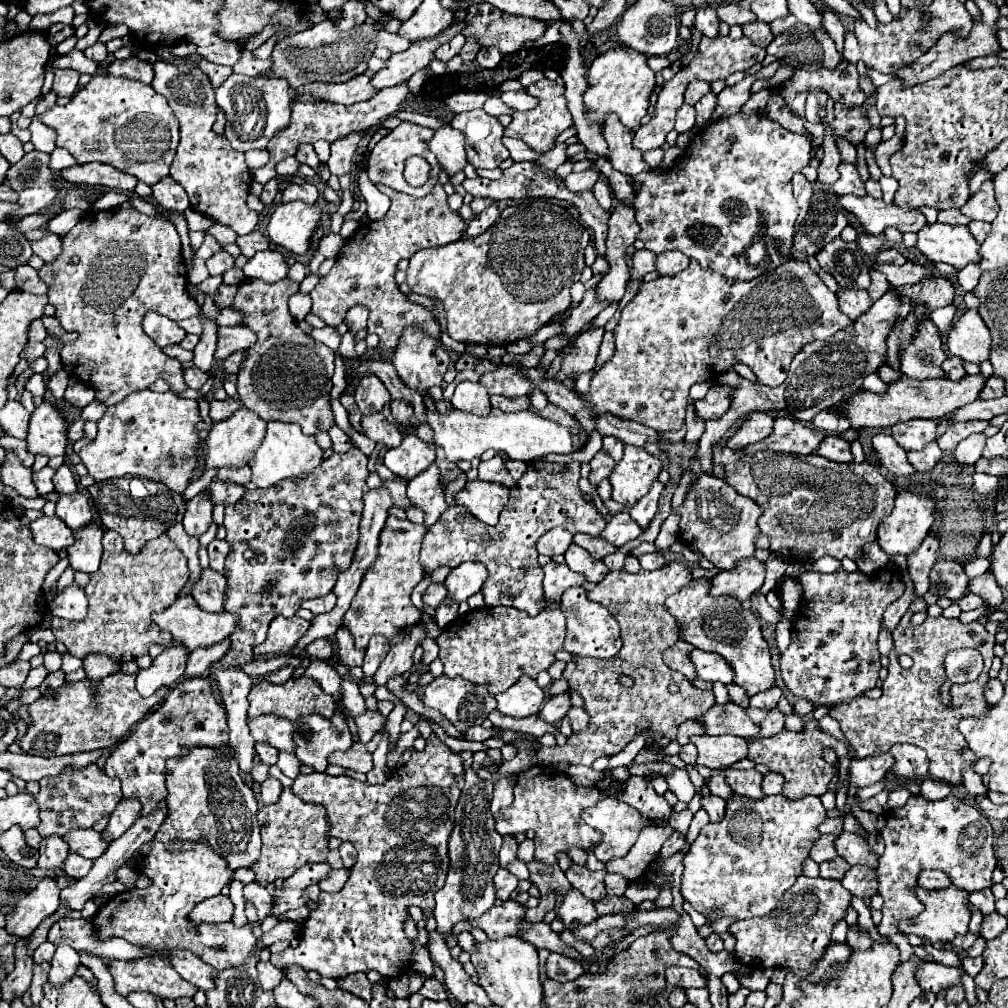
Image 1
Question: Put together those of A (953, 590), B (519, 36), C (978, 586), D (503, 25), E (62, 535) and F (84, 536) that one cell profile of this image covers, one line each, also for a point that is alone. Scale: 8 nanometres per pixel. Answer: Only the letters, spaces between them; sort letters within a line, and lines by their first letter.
A
B D
C
E
F

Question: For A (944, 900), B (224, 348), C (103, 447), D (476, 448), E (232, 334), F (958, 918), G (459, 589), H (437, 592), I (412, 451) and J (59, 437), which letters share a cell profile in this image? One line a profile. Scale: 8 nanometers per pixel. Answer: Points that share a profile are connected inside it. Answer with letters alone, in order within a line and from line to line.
A F
B E
C
D
G
H
I
J

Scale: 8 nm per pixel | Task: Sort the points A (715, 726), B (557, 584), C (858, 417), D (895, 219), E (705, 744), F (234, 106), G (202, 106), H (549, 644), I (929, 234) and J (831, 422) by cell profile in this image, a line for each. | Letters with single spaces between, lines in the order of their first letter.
A
B H
C
D
E
F
G
I
J

